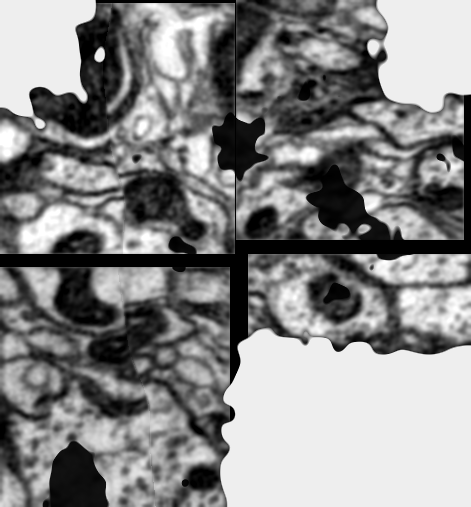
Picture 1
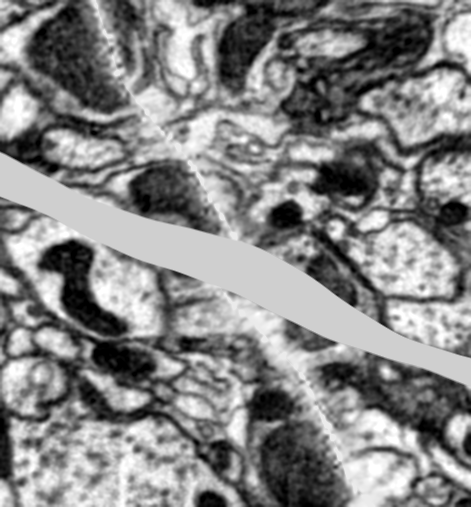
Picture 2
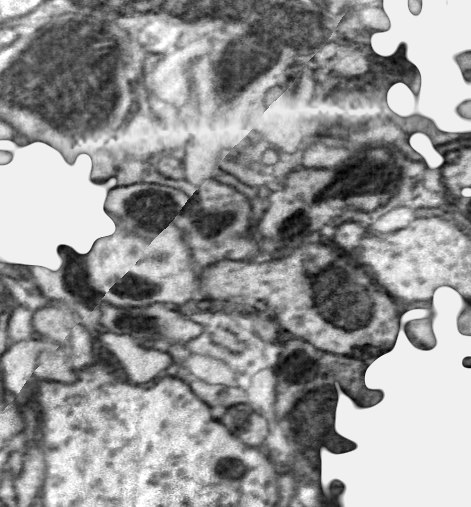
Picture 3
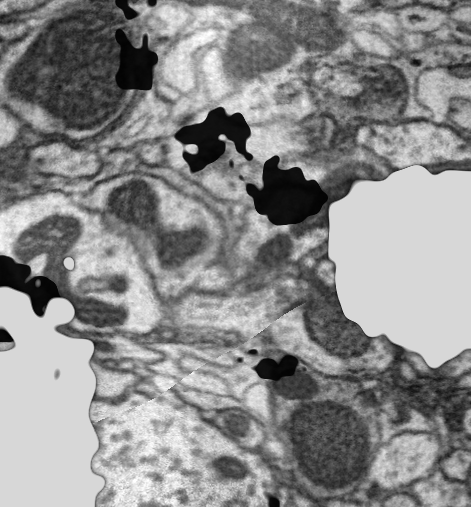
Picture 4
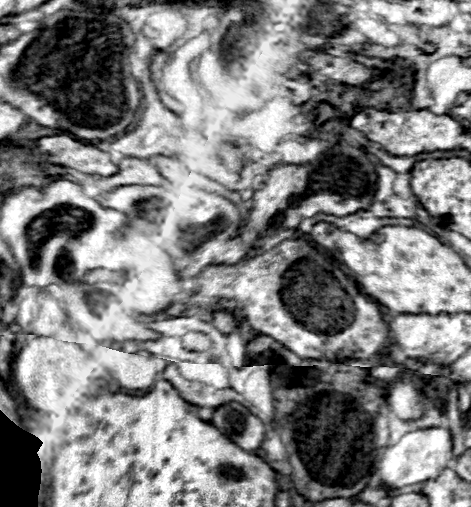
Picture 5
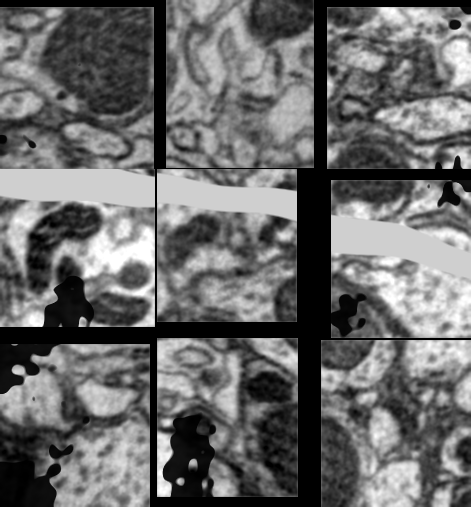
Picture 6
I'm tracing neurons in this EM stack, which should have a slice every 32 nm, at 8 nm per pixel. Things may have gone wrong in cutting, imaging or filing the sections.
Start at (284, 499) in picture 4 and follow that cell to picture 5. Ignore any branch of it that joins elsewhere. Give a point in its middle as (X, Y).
(283, 503)

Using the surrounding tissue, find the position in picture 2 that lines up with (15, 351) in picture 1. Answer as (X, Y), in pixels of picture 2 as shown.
(22, 349)

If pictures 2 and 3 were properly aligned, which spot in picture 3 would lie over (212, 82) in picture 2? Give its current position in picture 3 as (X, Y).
(201, 107)

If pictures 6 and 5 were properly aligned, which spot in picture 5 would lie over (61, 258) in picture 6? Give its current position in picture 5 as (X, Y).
(58, 250)

